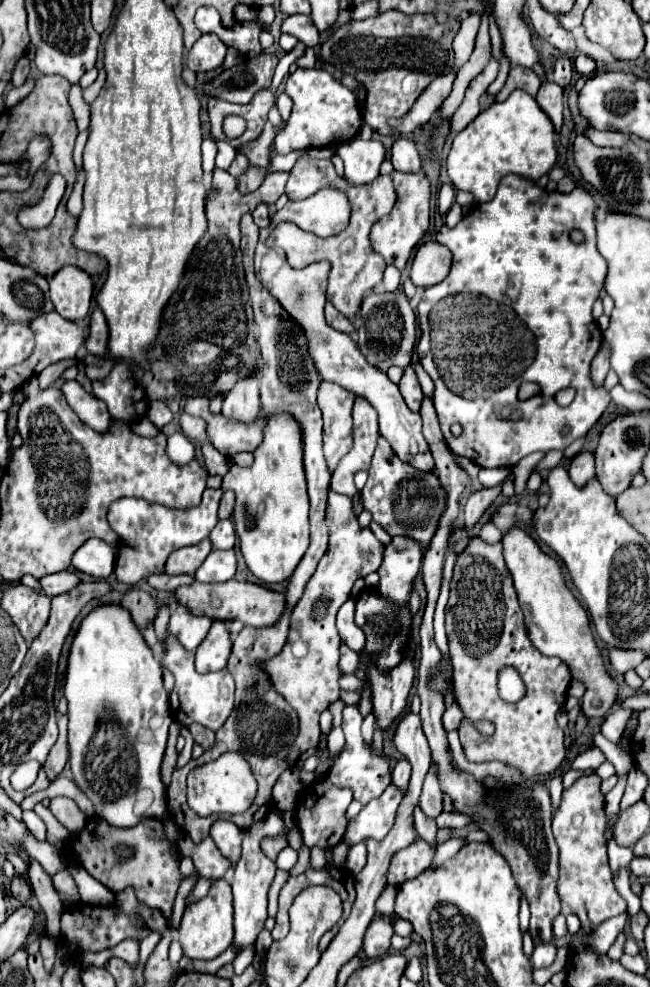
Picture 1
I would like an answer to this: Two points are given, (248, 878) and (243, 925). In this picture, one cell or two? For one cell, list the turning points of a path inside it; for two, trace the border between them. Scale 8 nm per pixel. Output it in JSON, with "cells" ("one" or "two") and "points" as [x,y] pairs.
{"cells":"one","points":[[246,902]]}

